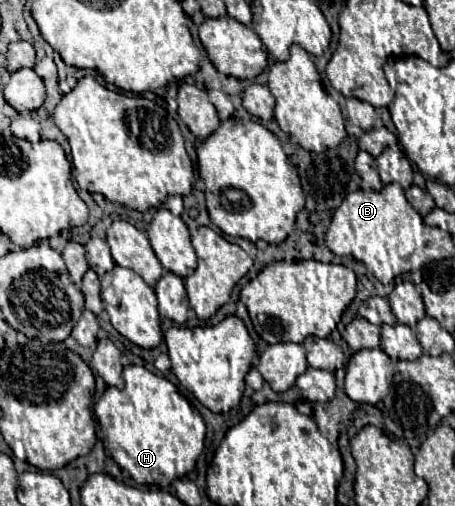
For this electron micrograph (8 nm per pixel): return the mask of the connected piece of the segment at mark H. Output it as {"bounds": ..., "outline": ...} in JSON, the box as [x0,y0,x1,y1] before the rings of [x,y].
{"bounds":[95,365,206,489],"outline":[[[139,365],[125,367],[123,379],[125,389],[107,387],[95,405],[101,441],[113,461],[139,485],[167,489],[175,479],[185,477],[195,469],[195,461],[203,451],[206,425],[197,409],[193,409],[167,379],[157,377]]]}

